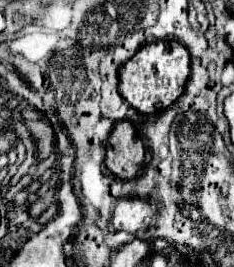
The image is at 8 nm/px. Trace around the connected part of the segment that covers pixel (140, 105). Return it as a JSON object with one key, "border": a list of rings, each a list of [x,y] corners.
{"border":[[[157,41],[141,47],[119,71],[119,93],[133,109],[153,115],[169,107],[183,93],[189,77],[189,51],[179,41]]]}

